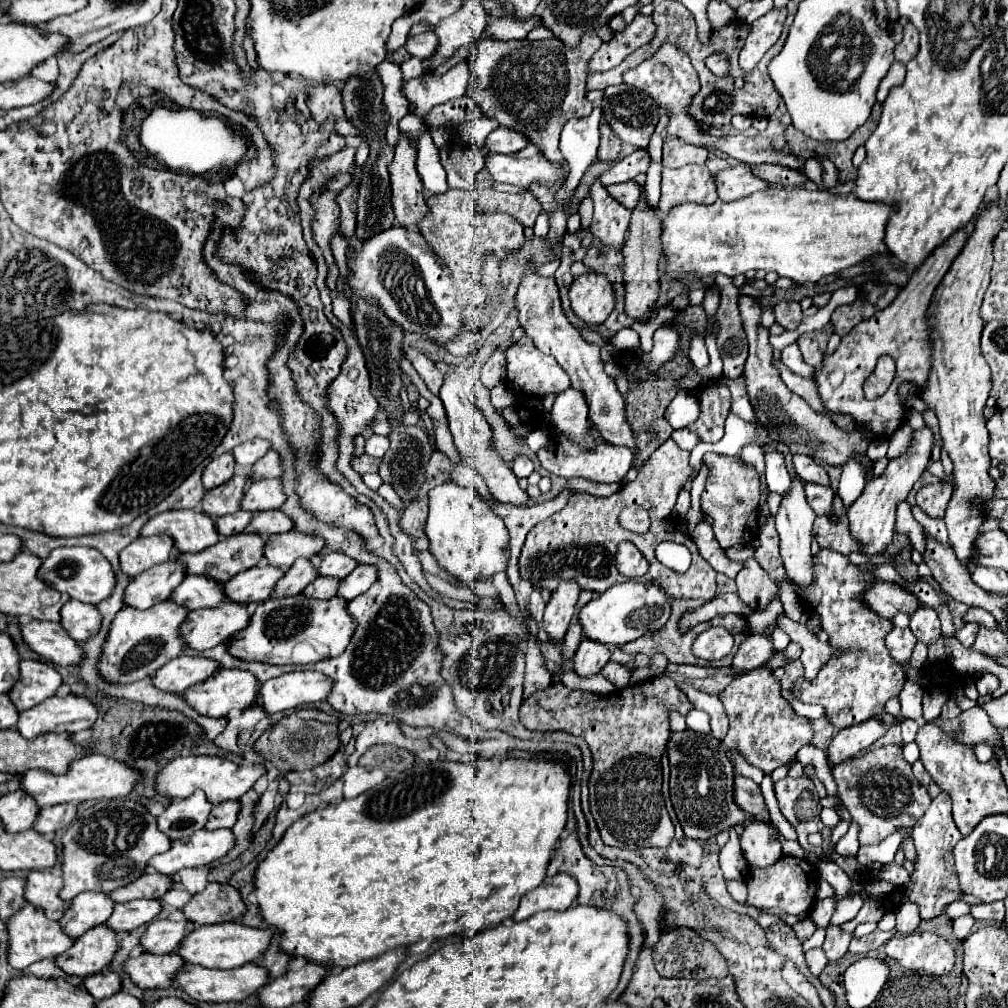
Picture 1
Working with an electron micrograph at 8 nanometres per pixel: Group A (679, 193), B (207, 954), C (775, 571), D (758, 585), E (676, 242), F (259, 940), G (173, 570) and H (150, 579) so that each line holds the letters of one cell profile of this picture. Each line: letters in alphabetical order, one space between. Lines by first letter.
A
B F
C
D
E
G H

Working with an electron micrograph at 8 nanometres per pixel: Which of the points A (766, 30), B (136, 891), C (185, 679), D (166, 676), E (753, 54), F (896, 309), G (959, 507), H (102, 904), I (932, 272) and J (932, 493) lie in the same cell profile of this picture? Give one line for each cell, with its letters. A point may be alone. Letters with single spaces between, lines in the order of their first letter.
A E
B
C D
F I
G
H
J

